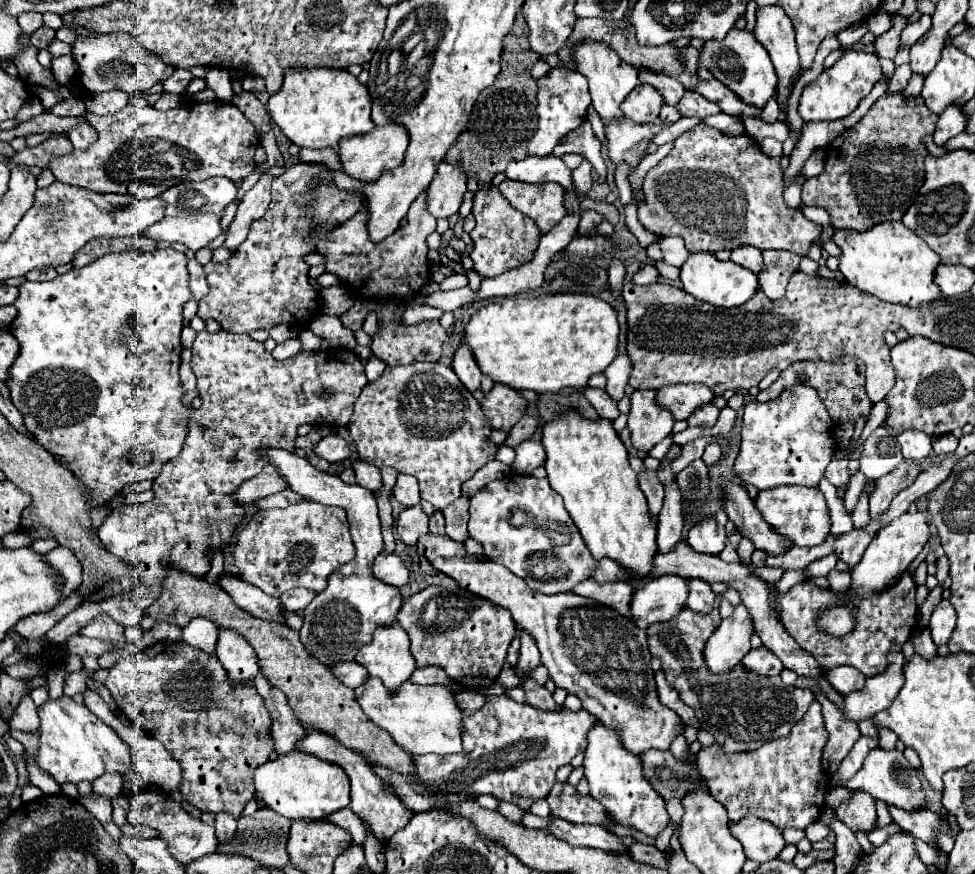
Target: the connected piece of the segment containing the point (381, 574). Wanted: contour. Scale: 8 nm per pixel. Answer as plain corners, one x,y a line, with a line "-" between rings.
384,551
374,559
372,573
380,581
384,581
388,585
394,585
394,587
402,587
408,581
408,577
410,577
410,571
406,569
406,565
402,563
400,557
394,555
394,553
388,555

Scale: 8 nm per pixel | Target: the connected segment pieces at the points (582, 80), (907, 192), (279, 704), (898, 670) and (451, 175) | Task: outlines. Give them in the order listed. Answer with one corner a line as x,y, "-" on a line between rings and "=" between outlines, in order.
554,67
544,77
538,79
538,131
532,137
528,145
530,155
550,155
554,145
566,137
572,129
580,127
586,119
586,109
590,107
590,93
588,93
588,81
584,75
580,75
574,69
562,69
=
901,92
882,95
882,97
870,107
868,115
864,115
854,127
850,127
848,131
844,131
840,137
836,137
836,139
828,145
828,149
826,149
824,171
822,171
820,175
816,175
816,177
806,179
806,183
802,185
802,203
824,207
824,209
830,213
830,217
832,217
832,225
834,225
836,229
852,229
852,231
860,231
860,233
872,229
872,227
878,225
878,223
892,221
892,219
900,219
900,217
906,213
906,205
910,207
910,205
914,203
914,199
916,199
916,195
918,195
918,189
924,185
924,177
926,177
926,173
924,173
924,159
926,159
926,155
928,155
928,149
926,149
926,145
922,143
922,139
934,133
934,129
936,129
936,121
938,121
938,117
932,115
930,109
926,109
926,103
922,101
920,95
914,97
914,99
906,99
=
258,673
254,687
264,699
264,705
272,717
272,739
274,739
276,751
278,753
294,751
294,745
304,735
304,729
294,717
294,711
288,707
286,695
276,687
272,687
262,673
=
894,647
888,655
888,669
880,675
866,679
864,689
844,697
844,717
850,721
860,721
874,717
882,709
888,709
902,689
902,665
902,653
=
442,161
438,165
434,181
426,189
426,211
436,219
450,217
458,213
464,193
466,175
462,173
462,169
458,169
458,165
448,165

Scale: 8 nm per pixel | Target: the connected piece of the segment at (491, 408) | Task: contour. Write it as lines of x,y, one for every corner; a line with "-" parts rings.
494,385
484,393
482,411
488,417
492,429
510,431
526,411
526,399
520,397
508,385

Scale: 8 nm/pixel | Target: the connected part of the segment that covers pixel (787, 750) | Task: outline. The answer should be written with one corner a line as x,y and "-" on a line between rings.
814,701
802,721
798,721
784,739
770,741
746,753
726,753
718,743
712,743
702,747
696,759
700,759
700,775
706,779
712,797
728,809
728,819
732,823
746,815
756,815
778,827
796,825
796,829
806,829
820,817
826,791
830,791
828,773
822,771
826,741
828,731
824,727
822,707

